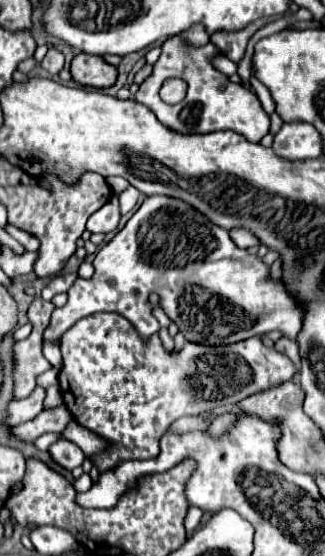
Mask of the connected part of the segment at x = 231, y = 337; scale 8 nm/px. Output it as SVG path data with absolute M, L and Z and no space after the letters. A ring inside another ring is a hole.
M145 198L125 228L99 248L93 266L93 278L77 278L69 288L67 304L55 308L51 324L45 330L45 340L59 340L77 320L95 312L117 312L125 316L133 322L139 336L147 340L159 332L159 322L151 314L153 306L147 300L151 292L161 296L163 310L179 324L179 330L183 330L185 338L191 342L213 346L231 344L261 336L269 330L279 330L285 338L297 342L303 328L305 302L287 288L285 280L273 280L269 266L259 256L237 248L227 230L175 198ZM195 286L209 290L217 298L209 304L195 304L193 298L189 298L189 290ZM185 304L189 308L187 316L183 310ZM199 324L207 330L199 330Z

